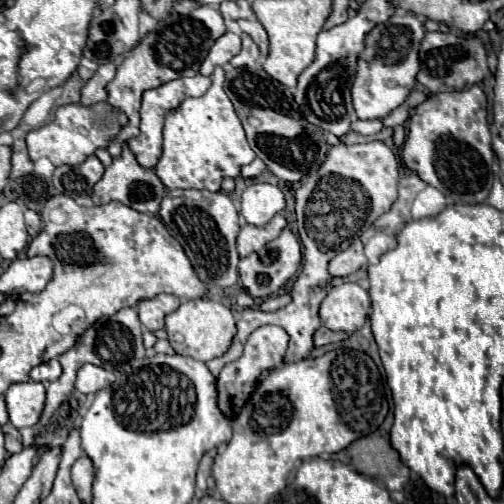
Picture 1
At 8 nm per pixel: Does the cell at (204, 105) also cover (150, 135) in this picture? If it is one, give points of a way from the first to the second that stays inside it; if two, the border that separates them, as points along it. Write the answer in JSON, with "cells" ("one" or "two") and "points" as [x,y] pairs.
{"cells":"two","points":[[154,168],[162,154],[162,133],[164,130],[165,114],[170,109],[177,108],[183,100],[205,94],[212,84],[212,75]]}

